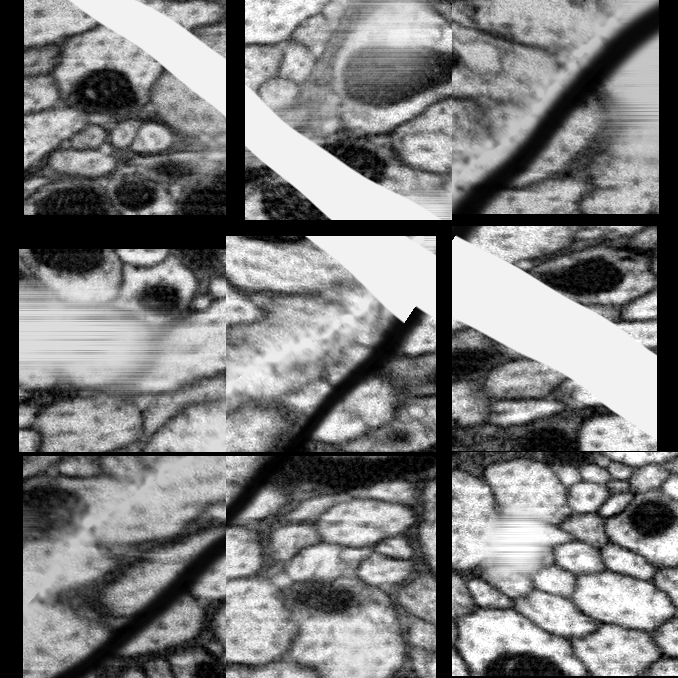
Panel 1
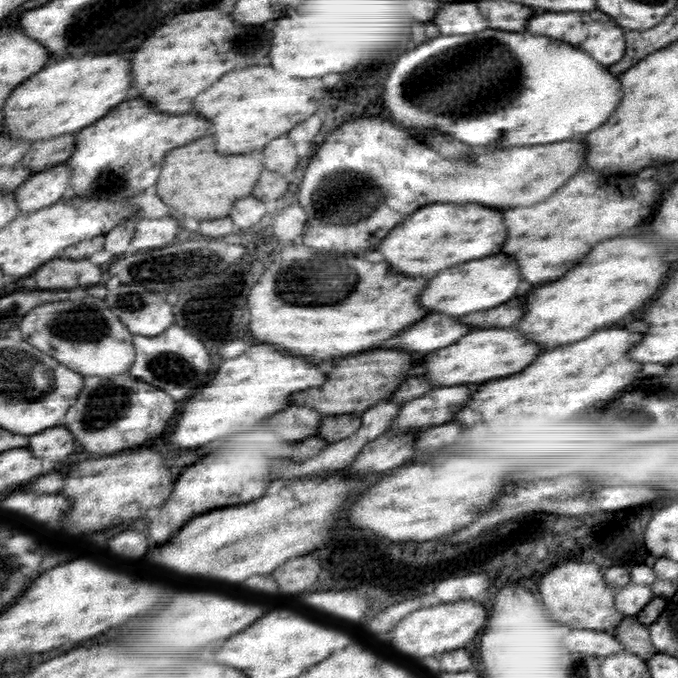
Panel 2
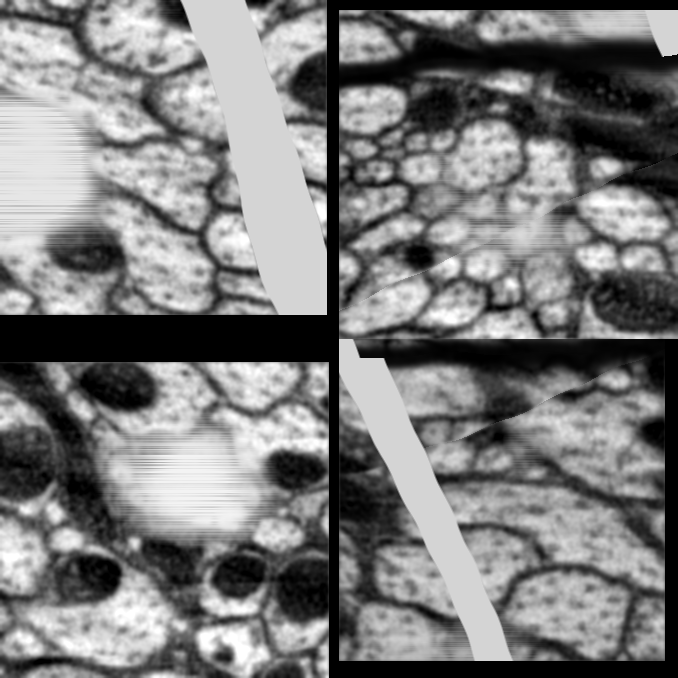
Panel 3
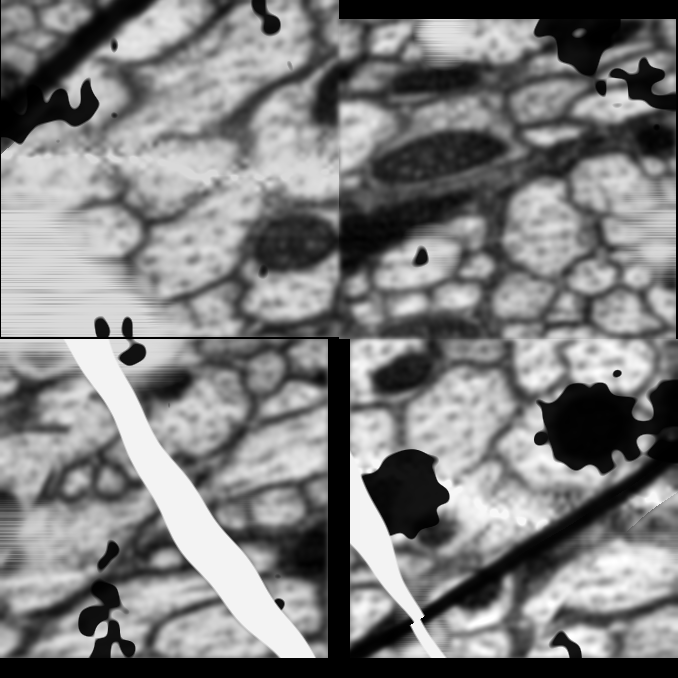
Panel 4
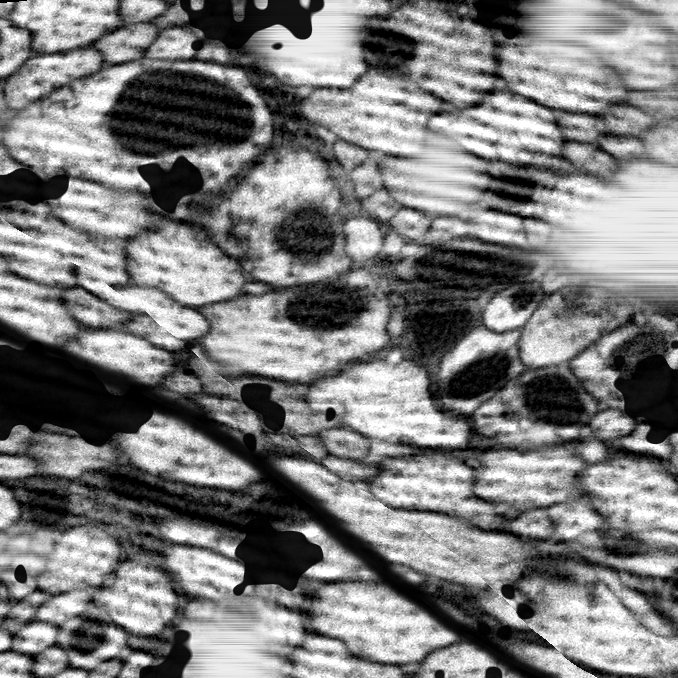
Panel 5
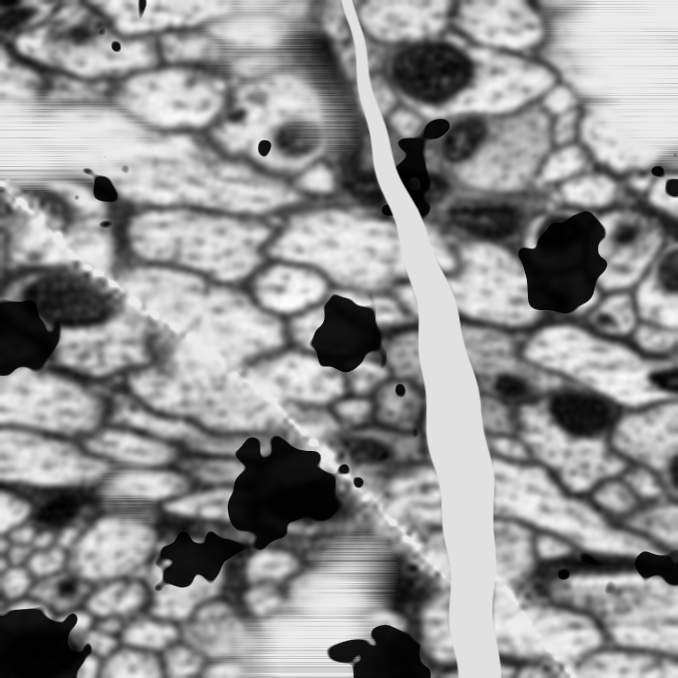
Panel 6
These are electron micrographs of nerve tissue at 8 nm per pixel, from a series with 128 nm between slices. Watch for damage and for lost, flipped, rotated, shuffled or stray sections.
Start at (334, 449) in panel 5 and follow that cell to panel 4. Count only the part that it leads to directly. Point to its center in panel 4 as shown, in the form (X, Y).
(263, 373)

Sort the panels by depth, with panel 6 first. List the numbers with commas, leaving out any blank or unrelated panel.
6, 4, 3, 1, 2, 5

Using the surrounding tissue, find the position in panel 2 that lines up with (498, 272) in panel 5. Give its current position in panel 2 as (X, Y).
(160, 277)

